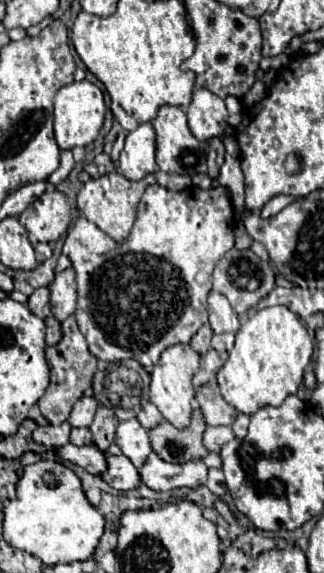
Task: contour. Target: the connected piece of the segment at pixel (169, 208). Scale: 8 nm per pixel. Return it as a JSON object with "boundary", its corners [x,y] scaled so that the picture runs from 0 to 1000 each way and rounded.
{"boundary":[[[463,323],[451,326],[444,340],[438,340],[438,351],[426,358],[426,375],[420,375],[420,386],[414,386],[414,396],[401,403],[401,410],[377,421],[377,424],[358,424],[352,417],[340,417],[321,403],[309,403],[290,389],[278,389],[265,379],[247,379],[222,400],[210,403],[204,410],[204,421],[198,421],[198,445],[216,449],[222,455],[222,466],[235,473],[235,490],[241,490],[241,539],[235,539],[235,557],[241,557],[241,567],[247,567],[247,578],[259,581],[265,595],[272,595],[272,606],[278,606],[278,616],[315,630],[377,630],[377,627],[420,627],[438,640],[463,644],[494,616],[531,602],[549,602],[549,599],[586,599],[593,585],[623,571],[630,564],[630,543],[636,543],[636,518],[654,504],[654,473],[673,459],[673,452],[685,452],[685,445],[698,438],[710,438],[722,431],[722,403],[716,403],[716,393],[722,393],[722,361],[716,361],[716,351],[698,344],[698,330],[691,326],[654,326],[654,330],[611,330],[611,326],[586,326],[586,330],[562,330],[562,333],[519,333],[494,323]]]}

